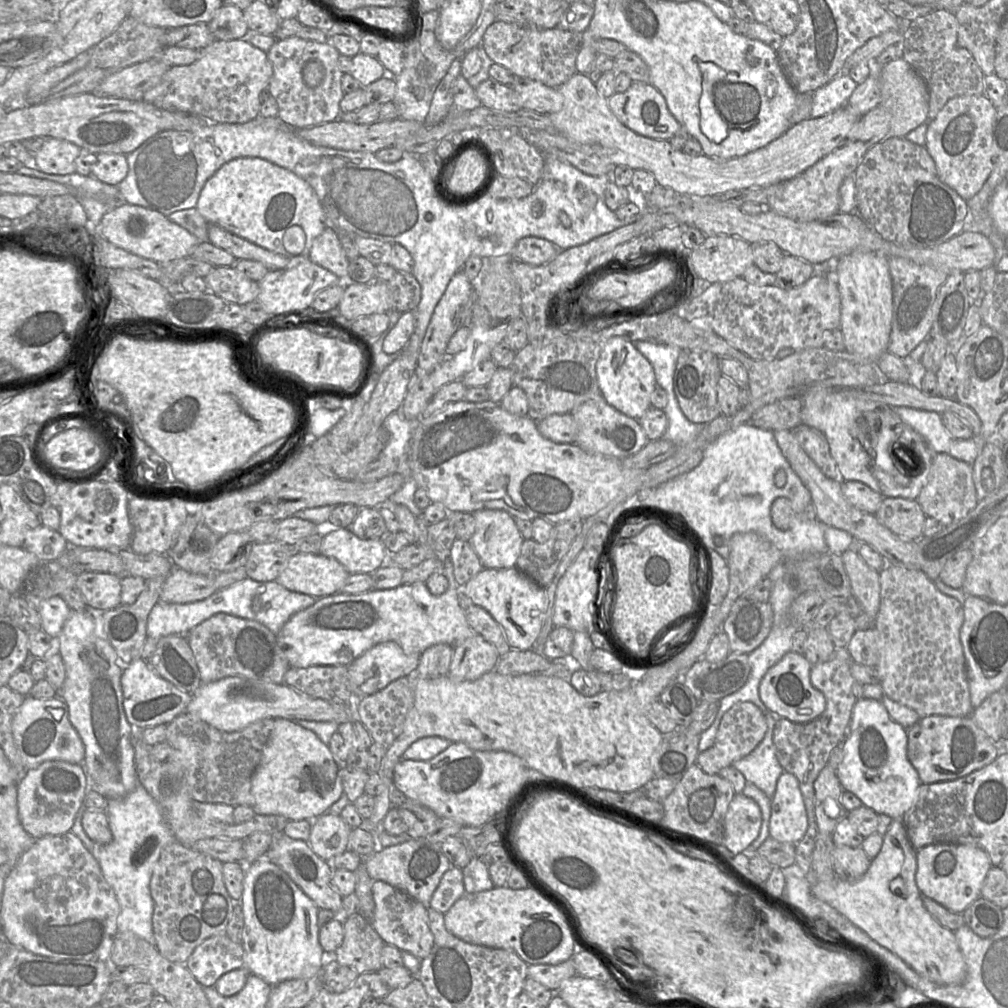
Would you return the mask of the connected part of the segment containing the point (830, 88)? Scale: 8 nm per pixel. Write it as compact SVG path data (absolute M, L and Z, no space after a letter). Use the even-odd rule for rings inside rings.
M841 75L812 92L810 118L822 117L842 107L857 86L848 75Z

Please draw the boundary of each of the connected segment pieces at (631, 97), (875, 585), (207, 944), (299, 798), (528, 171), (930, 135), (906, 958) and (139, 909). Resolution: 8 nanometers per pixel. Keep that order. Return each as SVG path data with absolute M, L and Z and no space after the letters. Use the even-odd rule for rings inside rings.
M634 81L625 92L609 97L607 104L624 126L650 139L670 141L681 126L669 111L663 95L650 83Z
M853 548L842 555L854 597L863 611L875 619L880 607L880 571L876 571L865 563Z
M225 933L205 939L184 964L203 987L213 987L225 973L244 967L241 942L232 941Z
M277 718L252 777L252 809L256 814L281 815L290 821L314 820L344 794L339 777L342 765L313 731L293 720Z
M473 128L460 131L464 141L479 142L489 155L495 174L506 178L521 178L529 183L540 181L545 155L529 143L517 130L509 128Z
M984 94L958 96L948 100L937 116L927 122L925 147L935 162L939 179L965 201L970 200L980 191L993 170L992 126L996 110L997 108Z
M892 819L883 835L880 852L861 878L844 881L836 876L831 882L817 882L812 887L812 895L837 910L929 981L940 986L959 985L966 979L967 965L954 932L942 926L923 904L923 895L915 879L916 852L902 820Z
M141 784L120 798L107 801L108 823L113 838L109 844L100 845L91 840L82 827L82 814L86 809L83 803L71 832L85 845L97 860L101 872L115 892L120 906L117 920L118 933L132 932L155 946L152 925L154 902L150 892L150 880L162 850L176 842L158 804Z

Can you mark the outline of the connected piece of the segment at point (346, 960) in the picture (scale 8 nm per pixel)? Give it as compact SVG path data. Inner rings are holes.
M361 913L343 921L344 938L330 957L340 965L354 969L358 974L378 972L382 968L381 952L385 945Z

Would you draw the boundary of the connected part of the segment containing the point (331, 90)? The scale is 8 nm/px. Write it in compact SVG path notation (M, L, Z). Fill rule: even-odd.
M297 36L276 40L267 52L273 68L268 89L278 103L280 122L294 129L303 129L340 117L340 102L345 93L341 86L343 73L338 66L339 55L329 42L320 43Z

